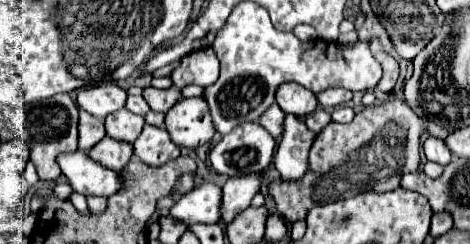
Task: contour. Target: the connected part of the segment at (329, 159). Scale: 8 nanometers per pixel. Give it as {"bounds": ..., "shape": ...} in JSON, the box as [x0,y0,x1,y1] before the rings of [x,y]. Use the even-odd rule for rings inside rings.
{"bounds":[270,101,446,221],"shape":[[[386,101],[382,105],[366,107],[360,111],[352,123],[328,123],[316,137],[310,149],[310,171],[304,179],[286,183],[272,181],[270,195],[276,201],[280,215],[288,221],[306,219],[308,211],[316,205],[332,203],[338,199],[350,199],[362,191],[394,191],[400,185],[400,177],[404,173],[412,173],[418,169],[420,155],[418,143],[422,129],[428,129],[430,135],[440,139],[446,137],[446,129],[436,127],[434,123],[426,123],[408,111],[404,101]]]}

